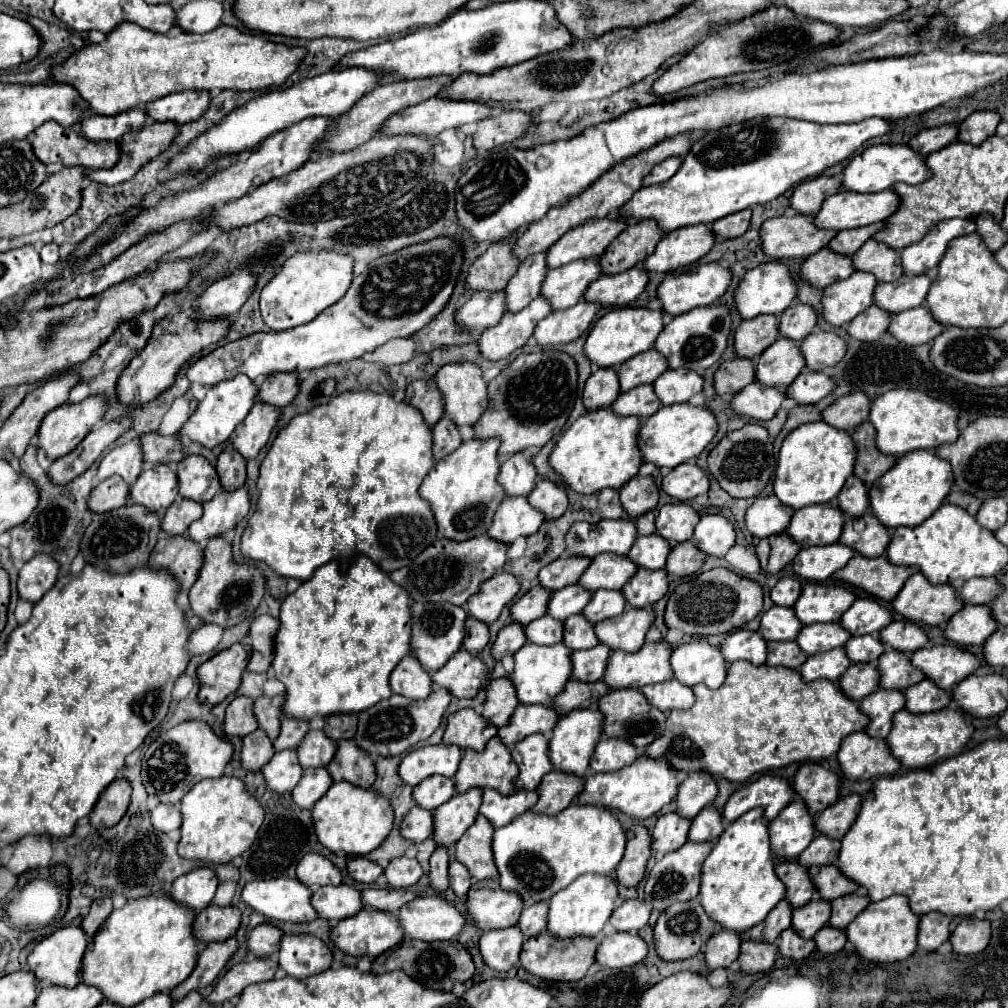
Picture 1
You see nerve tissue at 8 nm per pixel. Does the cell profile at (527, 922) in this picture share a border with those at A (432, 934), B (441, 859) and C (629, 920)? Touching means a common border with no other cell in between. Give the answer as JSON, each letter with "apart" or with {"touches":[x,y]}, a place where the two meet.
{"A":"apart","B":"apart","C":"apart"}

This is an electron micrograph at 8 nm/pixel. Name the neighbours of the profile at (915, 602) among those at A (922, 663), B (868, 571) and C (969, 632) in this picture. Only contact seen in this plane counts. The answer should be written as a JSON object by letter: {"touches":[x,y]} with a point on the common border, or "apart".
{"A":"apart","B":{"touches":[903,585]},"C":{"touches":[952,616]}}

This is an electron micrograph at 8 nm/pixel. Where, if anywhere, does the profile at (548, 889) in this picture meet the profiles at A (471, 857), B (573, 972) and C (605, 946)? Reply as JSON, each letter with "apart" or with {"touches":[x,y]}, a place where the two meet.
{"A":{"touches":[492,855]},"B":"apart","C":"apart"}

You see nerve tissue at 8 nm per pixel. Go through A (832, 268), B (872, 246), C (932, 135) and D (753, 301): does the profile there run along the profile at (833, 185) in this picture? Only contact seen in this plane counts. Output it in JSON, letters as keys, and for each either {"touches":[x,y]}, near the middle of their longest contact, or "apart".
{"A":"apart","B":"apart","C":"apart","D":"apart"}

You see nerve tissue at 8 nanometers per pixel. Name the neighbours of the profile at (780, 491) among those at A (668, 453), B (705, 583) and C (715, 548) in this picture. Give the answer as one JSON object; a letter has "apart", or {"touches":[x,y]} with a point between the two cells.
{"A":"apart","B":"apart","C":"apart"}

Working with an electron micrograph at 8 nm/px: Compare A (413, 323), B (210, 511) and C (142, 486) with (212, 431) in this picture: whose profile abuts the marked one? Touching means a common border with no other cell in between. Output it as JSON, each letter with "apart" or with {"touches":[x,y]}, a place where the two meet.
{"A":{"touches":[233,378]},"B":"apart","C":"apart"}

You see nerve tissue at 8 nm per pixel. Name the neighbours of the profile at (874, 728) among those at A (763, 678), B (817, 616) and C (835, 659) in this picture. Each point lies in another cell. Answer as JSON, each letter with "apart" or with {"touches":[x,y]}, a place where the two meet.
{"A":{"touches":[865,714]},"B":"apart","C":"apart"}

